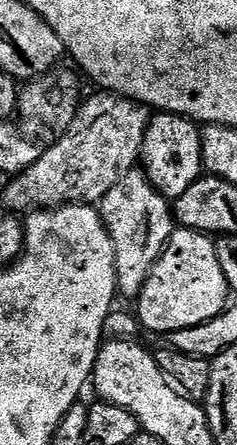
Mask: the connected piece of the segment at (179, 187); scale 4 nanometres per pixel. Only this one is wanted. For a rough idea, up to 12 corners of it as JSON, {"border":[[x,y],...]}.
{"border":[[156,113],[141,169],[168,200],[204,173],[200,127]]}

